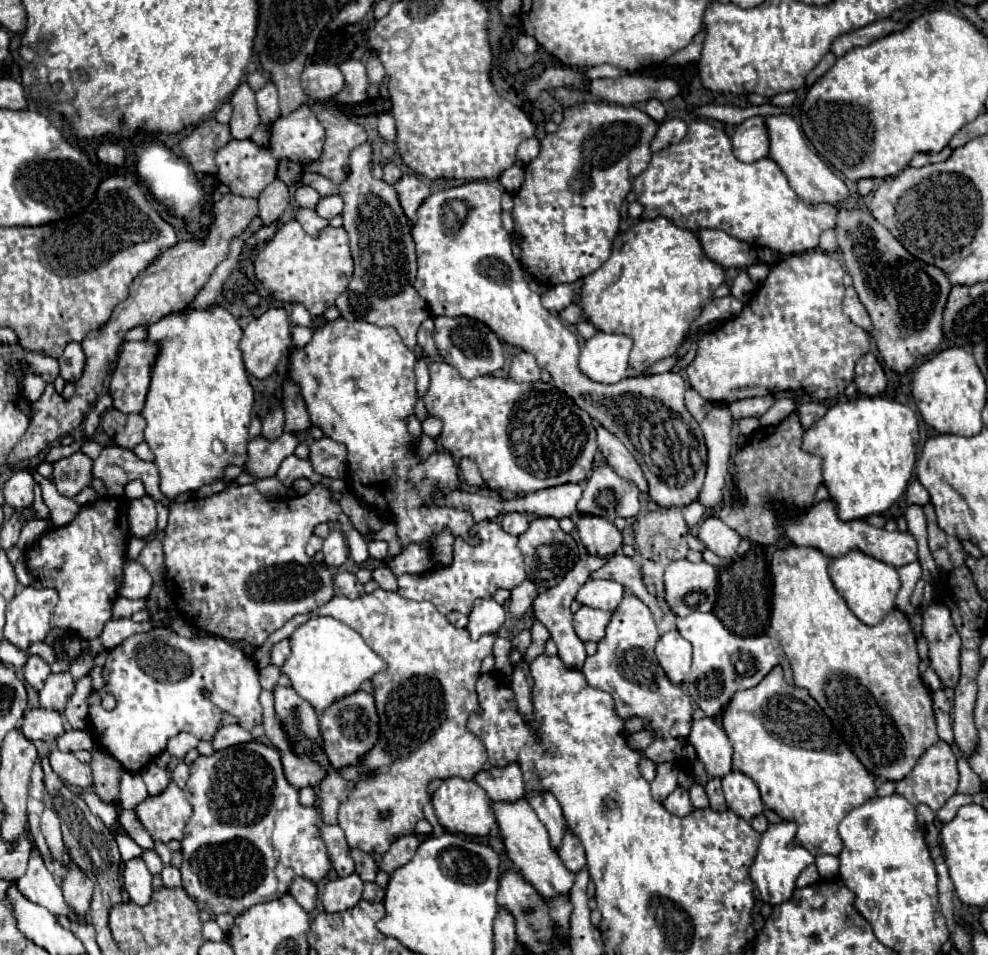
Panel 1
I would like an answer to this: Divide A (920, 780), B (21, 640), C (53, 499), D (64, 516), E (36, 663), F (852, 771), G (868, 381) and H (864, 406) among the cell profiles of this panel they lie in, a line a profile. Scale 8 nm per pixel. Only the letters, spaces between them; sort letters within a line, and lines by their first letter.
A
B
C D
E
F
G
H

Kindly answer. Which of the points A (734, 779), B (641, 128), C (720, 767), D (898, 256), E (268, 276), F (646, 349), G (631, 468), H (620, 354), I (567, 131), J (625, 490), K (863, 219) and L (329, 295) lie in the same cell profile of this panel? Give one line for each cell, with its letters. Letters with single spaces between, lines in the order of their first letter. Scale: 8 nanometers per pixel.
A
B I
C
D K
E L
F
G
H
J

